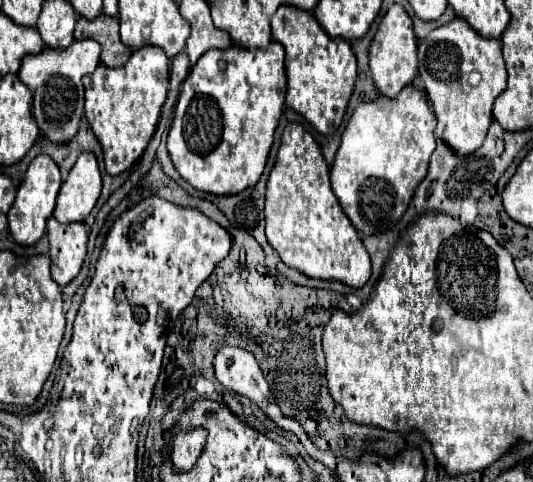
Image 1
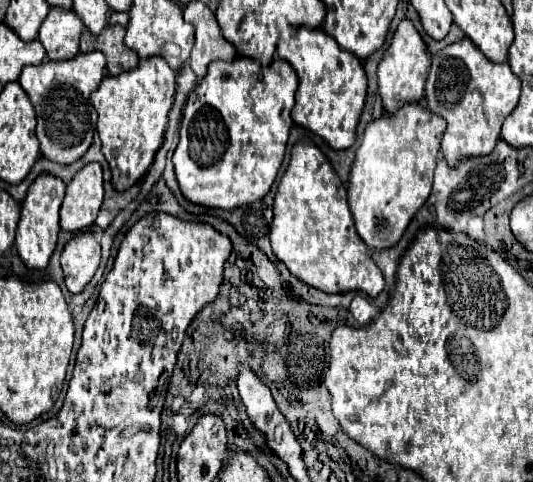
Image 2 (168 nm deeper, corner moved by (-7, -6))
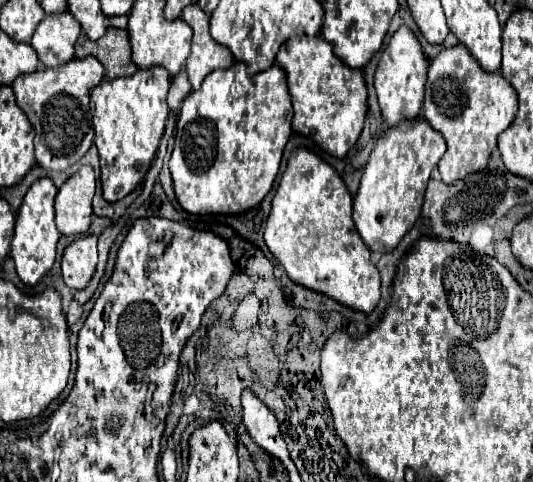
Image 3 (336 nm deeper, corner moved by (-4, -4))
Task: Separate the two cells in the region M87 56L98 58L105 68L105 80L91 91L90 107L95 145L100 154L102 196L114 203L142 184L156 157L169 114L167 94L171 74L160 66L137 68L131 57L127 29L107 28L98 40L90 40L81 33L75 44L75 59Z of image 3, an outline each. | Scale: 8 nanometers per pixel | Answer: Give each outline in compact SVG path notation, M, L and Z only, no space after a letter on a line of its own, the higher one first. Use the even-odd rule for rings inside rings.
M107 28L98 40L90 40L85 33L81 33L75 44L75 59L87 56L100 60L108 80L130 77L139 70L131 57L127 29Z
M153 66L139 69L133 76L114 80L103 80L91 91L92 124L95 130L95 145L100 154L100 170L102 171L102 196L108 202L118 202L142 184L156 157L156 150L163 138L164 126L169 114L167 94L171 85L171 74L166 68Z

